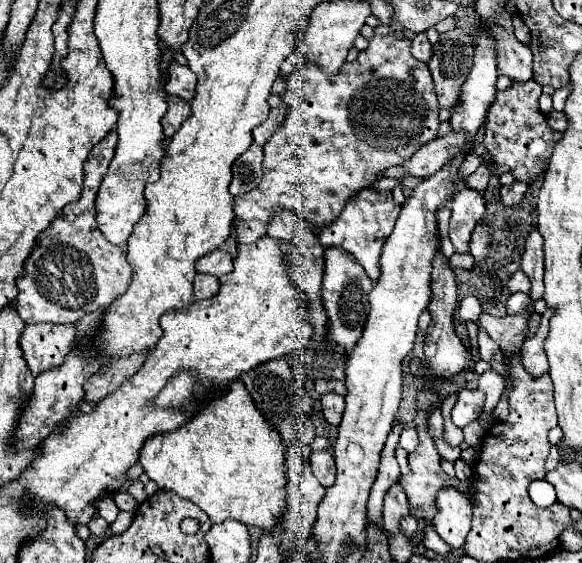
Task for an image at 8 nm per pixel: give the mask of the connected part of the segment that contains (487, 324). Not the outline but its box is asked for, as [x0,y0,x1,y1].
[480,307,534,355]

